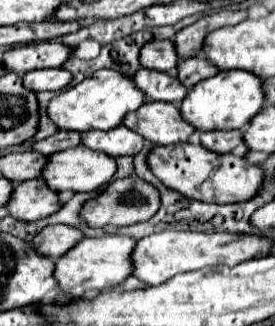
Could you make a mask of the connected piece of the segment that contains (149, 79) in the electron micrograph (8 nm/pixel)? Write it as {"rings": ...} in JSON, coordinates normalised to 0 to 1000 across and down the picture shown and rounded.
{"rings":[[[520,209],[484,233],[484,245],[498,270],[513,270],[542,307],[658,319],[665,301],[680,294],[680,270],[651,252],[651,239],[615,233],[607,221]]]}

